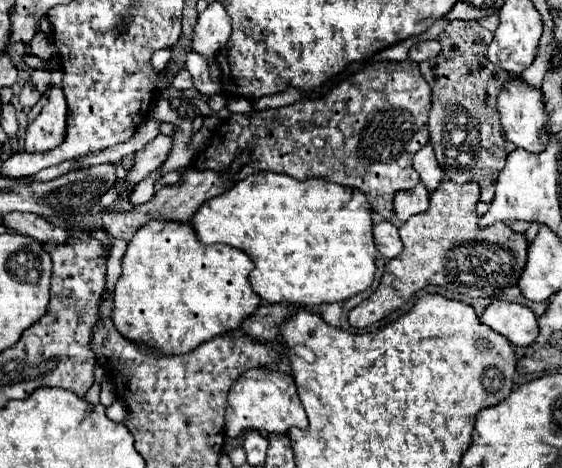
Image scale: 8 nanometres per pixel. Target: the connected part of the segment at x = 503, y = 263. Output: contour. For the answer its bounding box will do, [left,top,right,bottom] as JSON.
[350,180,528,328]

